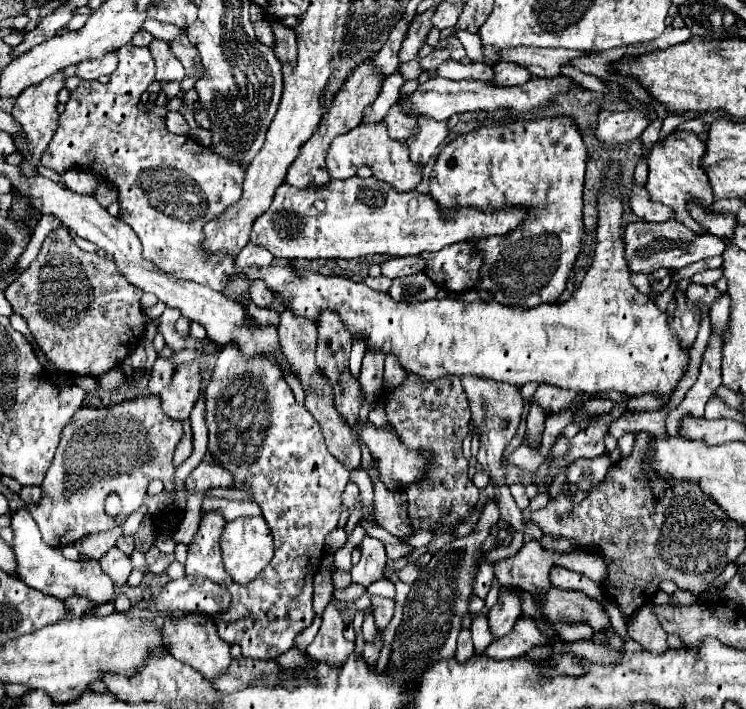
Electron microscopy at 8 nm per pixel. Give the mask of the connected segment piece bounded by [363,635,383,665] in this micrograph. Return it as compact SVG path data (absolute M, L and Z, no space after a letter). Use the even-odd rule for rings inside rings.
M377 635L377 639L375 639L375 643L373 643L373 645L365 643L365 649L363 649L363 657L365 657L367 665L373 665L373 663L377 663L381 647L383 647L383 643L381 643L381 637L379 637L379 635Z

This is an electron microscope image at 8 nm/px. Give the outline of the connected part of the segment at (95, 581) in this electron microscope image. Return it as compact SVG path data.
M19 509L11 517L11 527L15 533L13 551L17 555L17 577L23 579L25 585L29 585L29 587L33 587L45 595L59 597L59 599L79 595L79 597L85 597L97 605L109 603L115 599L113 581L103 573L99 561L95 561L95 559L71 561L71 559L65 559L59 549L45 545L41 539L41 533L39 533L31 513L27 513L27 509Z

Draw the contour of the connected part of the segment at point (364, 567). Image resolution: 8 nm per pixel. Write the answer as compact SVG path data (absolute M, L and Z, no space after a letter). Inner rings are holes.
M363 539L361 561L351 567L353 583L369 587L373 581L383 577L383 567L387 563L385 545L379 539Z

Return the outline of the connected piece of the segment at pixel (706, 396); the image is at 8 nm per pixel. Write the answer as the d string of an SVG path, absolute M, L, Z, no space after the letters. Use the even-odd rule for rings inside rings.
M711 359L711 363L703 361L695 385L687 391L685 399L681 401L681 405L679 405L675 411L671 411L669 417L667 417L667 431L669 431L669 435L677 435L679 419L681 419L683 415L703 417L705 403L715 395L715 389L717 389L719 385L721 385L719 359Z

